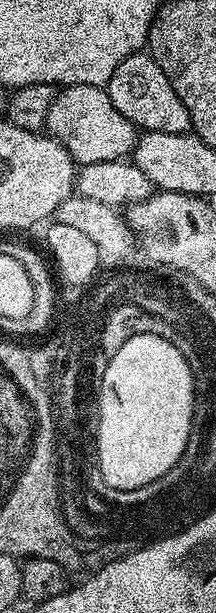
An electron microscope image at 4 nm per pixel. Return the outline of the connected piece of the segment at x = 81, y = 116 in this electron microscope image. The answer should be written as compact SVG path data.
M68 85L57 90L46 116L45 132L59 141L79 166L129 158L138 144L139 130L116 107L100 85Z

